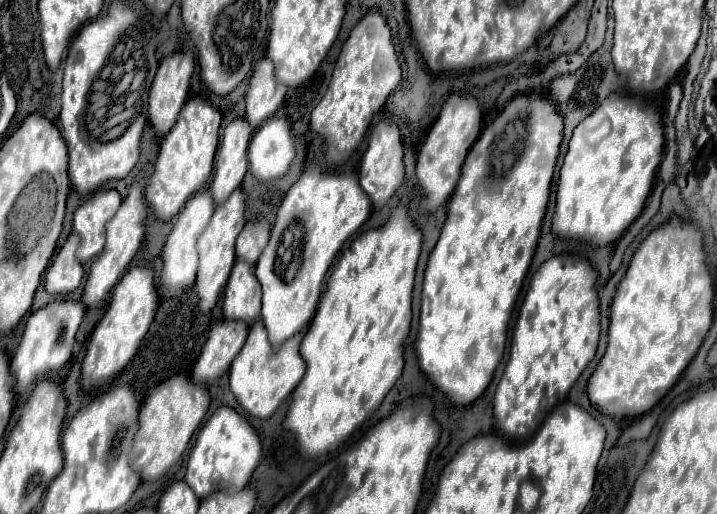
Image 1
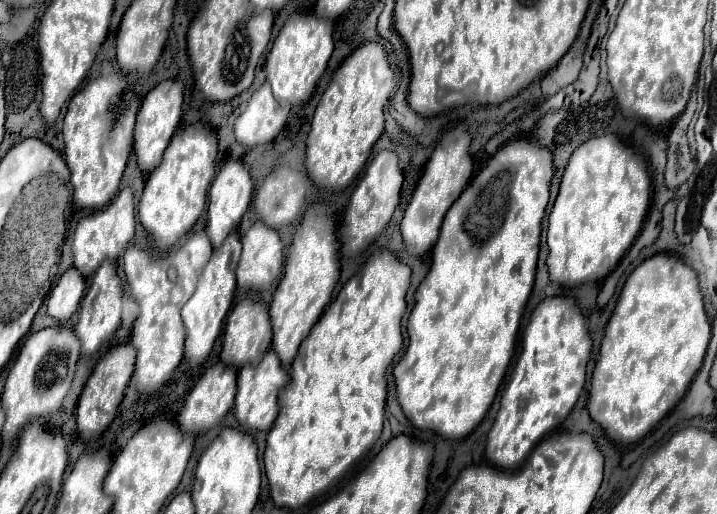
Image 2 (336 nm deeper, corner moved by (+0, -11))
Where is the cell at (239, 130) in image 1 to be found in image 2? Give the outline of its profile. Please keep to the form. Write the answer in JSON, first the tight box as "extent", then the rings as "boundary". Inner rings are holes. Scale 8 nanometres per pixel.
{"extent":[207,160,253,248],"boundary":[[[231,160],[227,162],[219,174],[215,176],[211,190],[209,190],[209,206],[207,206],[207,234],[211,238],[213,248],[219,248],[227,234],[239,226],[241,216],[249,208],[251,202],[251,192],[253,192],[253,182],[249,168],[243,164],[243,160]]]}

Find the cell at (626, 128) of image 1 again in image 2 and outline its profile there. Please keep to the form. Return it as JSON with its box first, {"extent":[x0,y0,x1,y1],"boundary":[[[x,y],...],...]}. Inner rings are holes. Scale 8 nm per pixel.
{"extent":[549,134,651,284],"boundary":[[[615,134],[587,140],[573,152],[549,214],[549,276],[555,284],[597,282],[617,266],[641,230],[649,206],[651,178],[643,156]]]}

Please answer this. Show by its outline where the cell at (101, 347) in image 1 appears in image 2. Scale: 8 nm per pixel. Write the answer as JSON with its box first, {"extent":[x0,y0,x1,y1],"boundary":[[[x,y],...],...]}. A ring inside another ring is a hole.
{"extent":[77,342,135,440],"boundary":[[[121,342],[113,348],[109,348],[105,352],[105,356],[93,368],[93,372],[79,396],[79,404],[77,404],[77,428],[85,440],[101,434],[115,418],[117,406],[123,400],[123,392],[133,374],[133,366],[135,366],[135,348],[129,342]]]}

